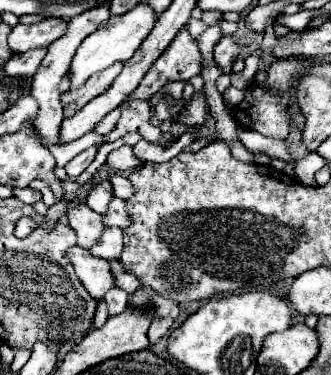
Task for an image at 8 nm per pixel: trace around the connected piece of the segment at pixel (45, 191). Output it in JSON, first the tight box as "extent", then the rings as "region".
{"extent":[30,180,55,207],"region":[[[33,180],[30,185],[31,188],[35,188],[39,190],[43,194],[43,202],[50,207],[52,204],[55,203],[55,197],[52,194],[50,188],[48,188],[47,184],[40,181],[40,180]]]}

